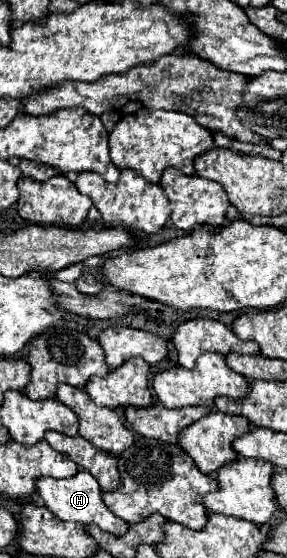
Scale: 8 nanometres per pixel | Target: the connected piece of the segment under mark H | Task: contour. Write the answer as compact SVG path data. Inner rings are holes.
M79 470L73 478L69 480L57 480L57 478L41 478L37 480L37 494L43 498L45 506L61 520L69 520L69 522L79 522L83 526L87 524L95 524L99 526L103 532L115 534L115 536L123 536L129 530L129 524L125 520L121 520L119 516L115 516L105 504L103 504L103 494L101 494L101 486L99 482L87 472L87 470Z

